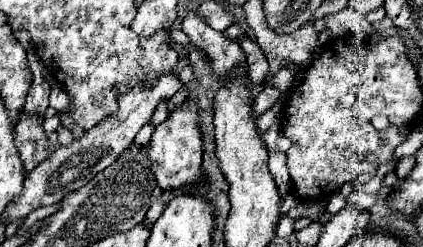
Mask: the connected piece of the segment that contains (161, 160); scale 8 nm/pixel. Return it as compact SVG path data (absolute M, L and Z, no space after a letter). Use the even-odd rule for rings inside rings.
M182 103L176 107L176 111L154 129L150 147L148 147L148 159L152 163L156 185L162 191L174 191L182 187L194 187L204 183L202 175L202 137L198 129L198 107L194 103Z

